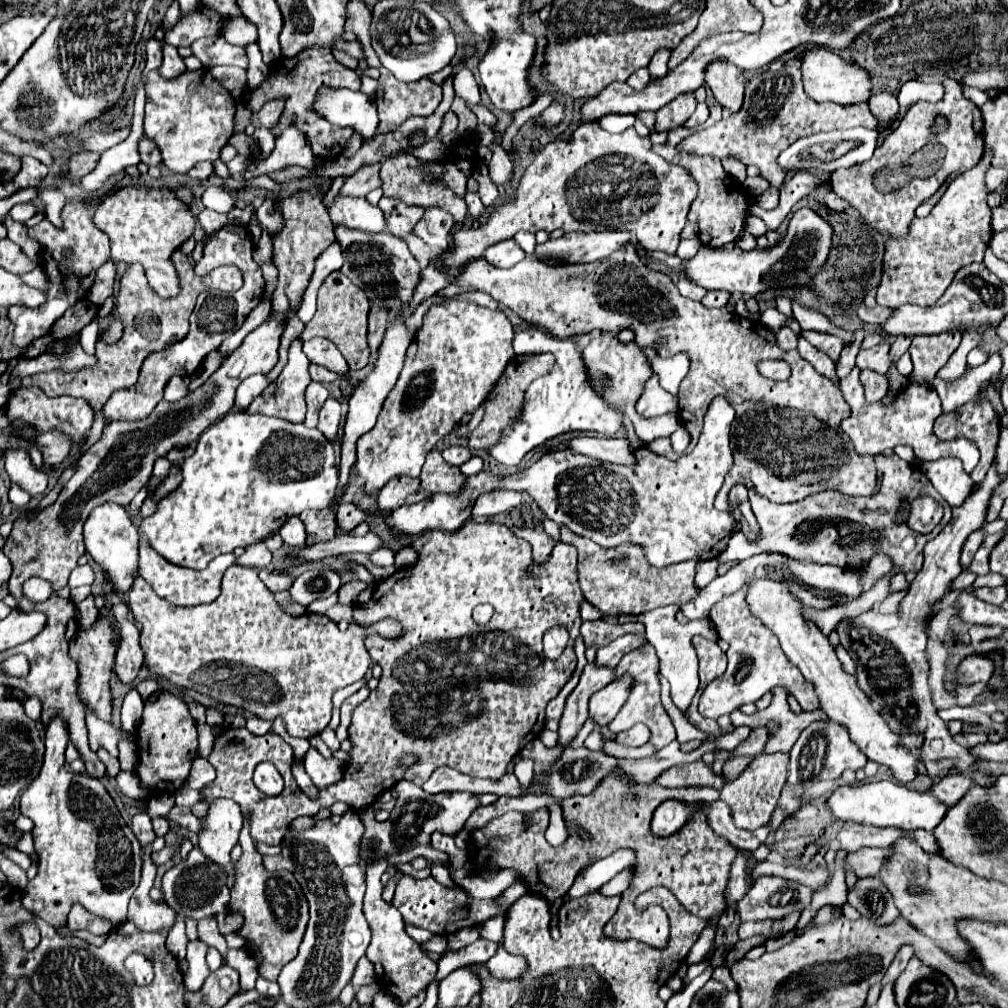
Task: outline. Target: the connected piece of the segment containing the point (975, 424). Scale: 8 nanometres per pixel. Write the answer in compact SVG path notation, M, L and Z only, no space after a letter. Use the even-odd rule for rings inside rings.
M973 400L953 414L939 416L935 422L935 434L943 440L969 438L971 442L975 442L981 452L981 460L971 472L971 480L981 482L993 462L995 448L999 442L999 416L993 412L991 404L975 404Z

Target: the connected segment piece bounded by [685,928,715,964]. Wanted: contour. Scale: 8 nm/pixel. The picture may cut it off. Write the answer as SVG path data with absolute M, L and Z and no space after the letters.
M705 928L703 934L701 934L701 938L699 938L699 942L691 948L691 952L689 952L689 956L687 956L685 962L687 964L699 964L699 962L703 962L705 956L709 954L711 946L713 946L713 938L715 938L715 930L713 928Z

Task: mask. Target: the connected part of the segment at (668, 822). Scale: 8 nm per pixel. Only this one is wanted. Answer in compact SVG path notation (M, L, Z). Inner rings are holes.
M671 798L655 808L655 814L651 818L651 830L663 836L675 834L675 830L679 830L679 826L683 826L687 818L691 818L691 806L683 806L683 802L675 802L675 798Z

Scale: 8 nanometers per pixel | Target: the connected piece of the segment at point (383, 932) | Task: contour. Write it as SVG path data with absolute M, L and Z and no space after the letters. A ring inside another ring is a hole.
M375 860L375 862L367 864L367 892L365 892L365 900L363 900L363 914L369 922L373 938L371 938L371 944L369 944L365 956L375 966L377 982L383 988L387 988L393 996L397 996L401 1000L401 1004L407 1004L411 998L419 996L433 982L433 978L437 974L437 962L433 962L429 958L429 954L421 948L421 944L415 942L405 932L405 922L403 922L399 910L381 898L381 892L383 892L381 876L387 870L387 866L389 866L387 860Z

